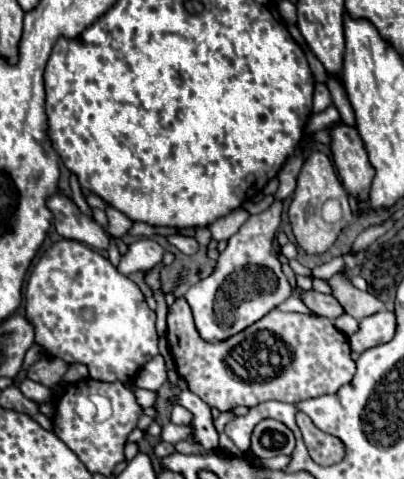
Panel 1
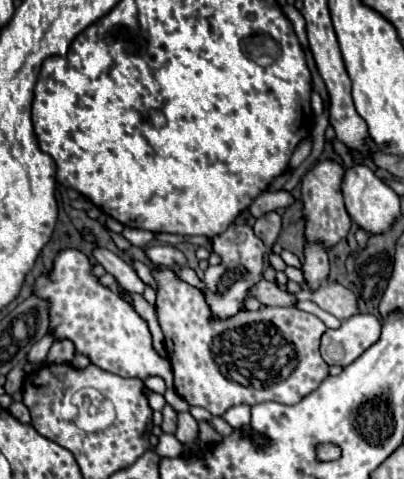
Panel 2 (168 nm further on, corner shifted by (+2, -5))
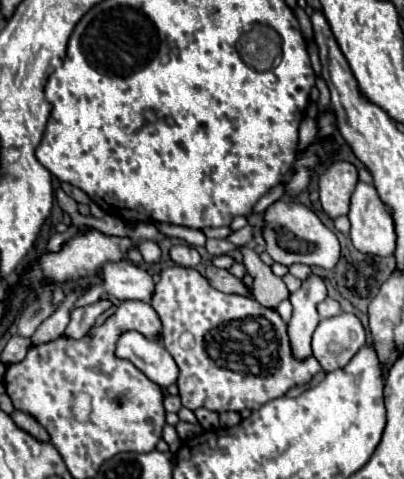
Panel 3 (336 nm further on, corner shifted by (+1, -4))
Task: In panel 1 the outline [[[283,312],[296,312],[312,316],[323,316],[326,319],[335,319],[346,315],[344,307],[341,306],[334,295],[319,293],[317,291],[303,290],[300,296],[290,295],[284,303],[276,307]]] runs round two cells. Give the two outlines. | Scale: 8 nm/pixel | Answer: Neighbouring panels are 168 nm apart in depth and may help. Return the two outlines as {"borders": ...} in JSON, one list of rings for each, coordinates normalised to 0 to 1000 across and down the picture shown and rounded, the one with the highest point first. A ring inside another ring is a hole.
{"borders":[[[[750,605],[743,616],[743,624],[780,651],[782,660],[800,660],[807,666],[819,666],[829,672],[829,666],[844,662],[844,658],[856,658],[851,641],[844,639],[834,622],[827,616],[812,616],[802,612],[790,612],[785,608],[760,608]]],[[[730,614],[718,616],[718,620],[713,620],[703,633],[691,635],[683,645],[693,645],[693,649],[700,651],[733,651],[782,660],[780,651],[765,645],[743,624],[743,618],[733,618]]]]}

